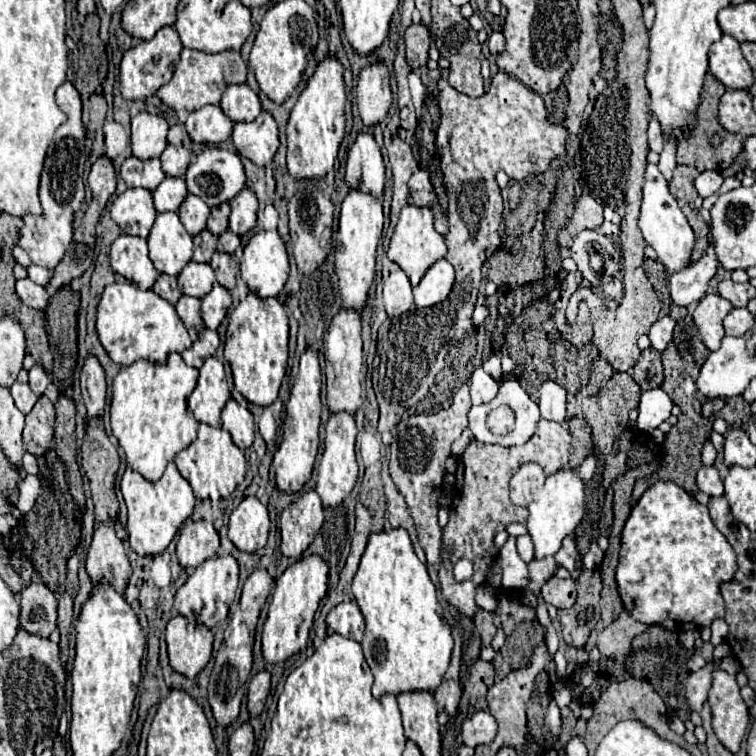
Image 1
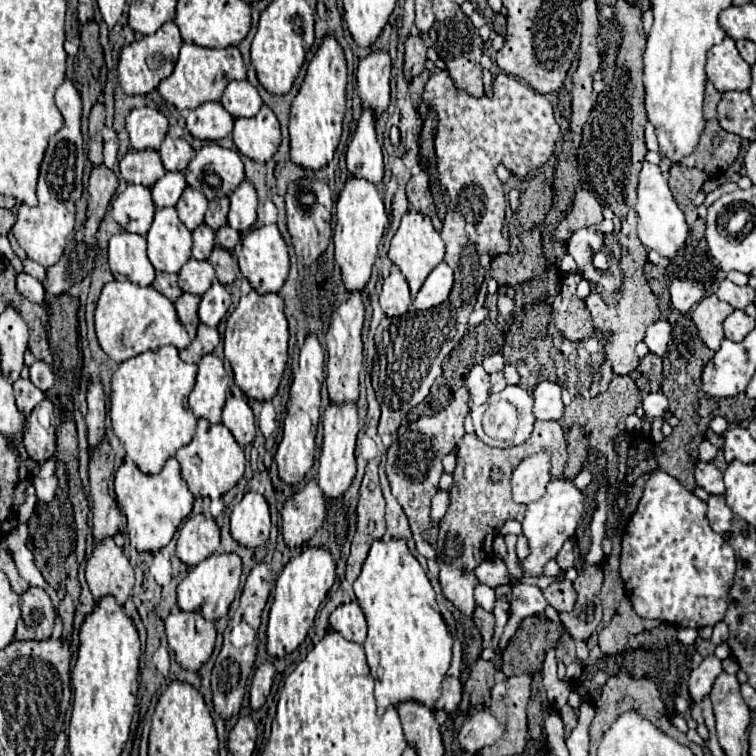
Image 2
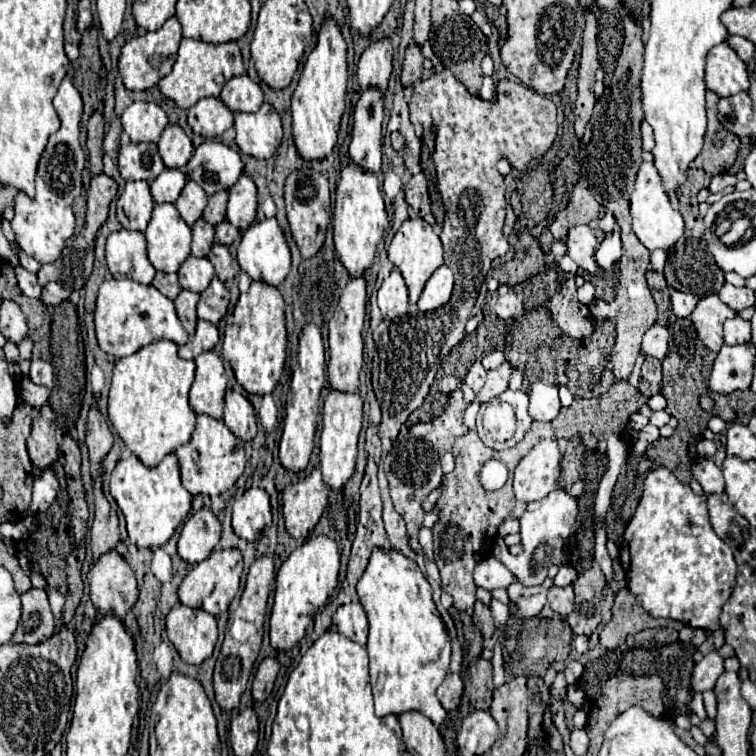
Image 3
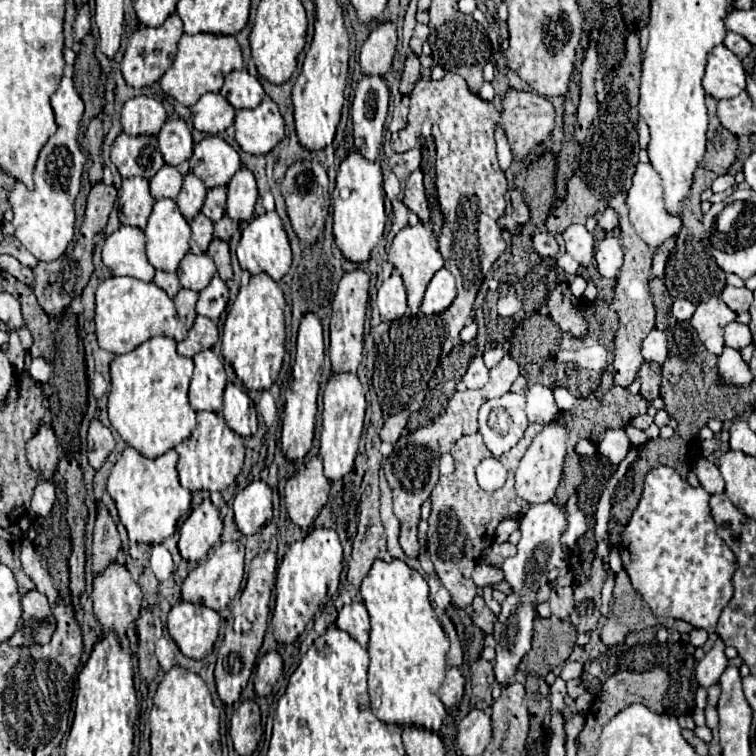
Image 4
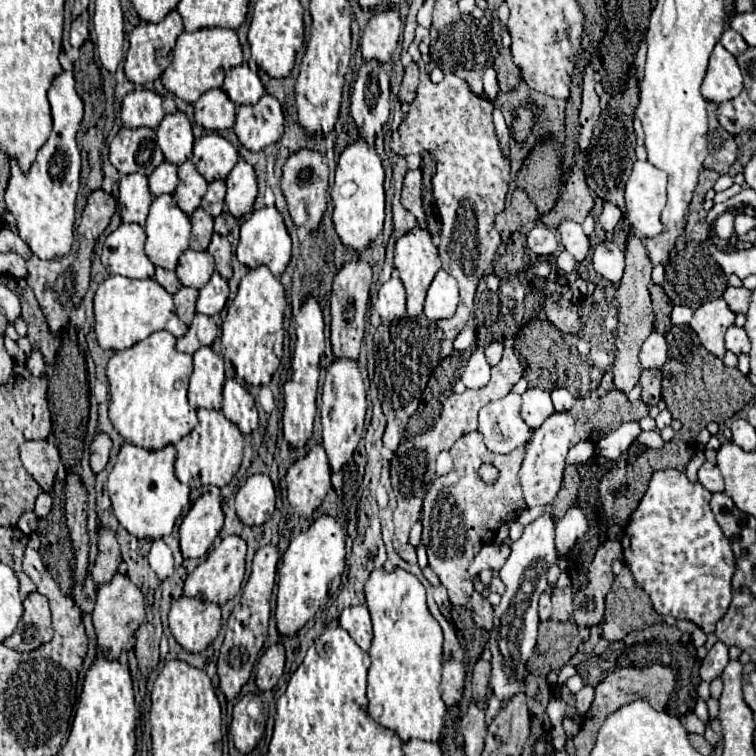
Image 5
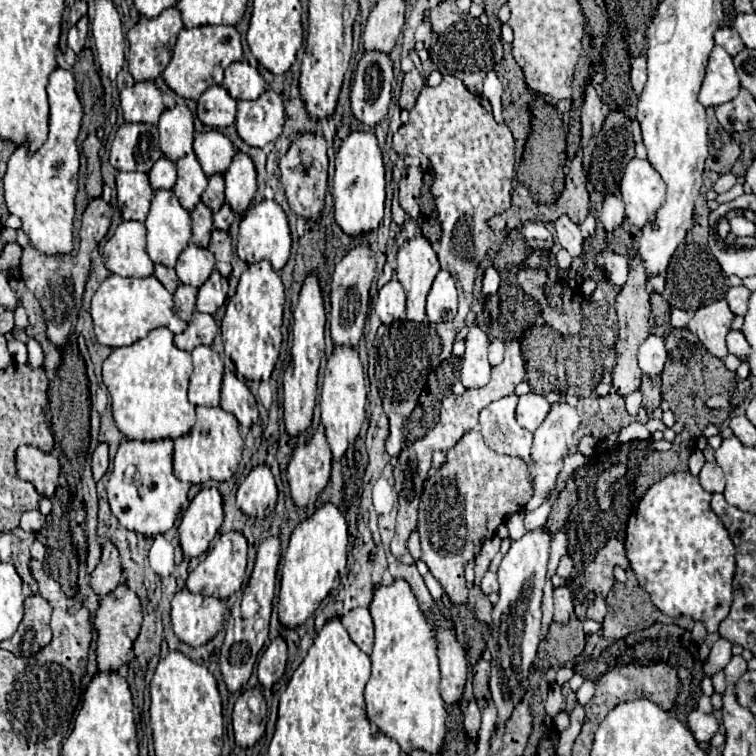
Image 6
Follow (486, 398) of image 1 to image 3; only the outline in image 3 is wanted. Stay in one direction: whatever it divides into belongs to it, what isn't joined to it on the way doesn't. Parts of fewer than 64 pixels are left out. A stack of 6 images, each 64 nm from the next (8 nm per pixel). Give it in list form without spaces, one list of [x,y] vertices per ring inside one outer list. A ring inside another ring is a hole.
[[[480,362],[472,364],[470,370],[468,370],[468,374],[466,374],[466,378],[464,378],[464,382],[466,382],[474,392],[482,390],[482,386],[484,386],[484,382],[486,382],[486,370],[484,370],[484,366],[482,366]]]

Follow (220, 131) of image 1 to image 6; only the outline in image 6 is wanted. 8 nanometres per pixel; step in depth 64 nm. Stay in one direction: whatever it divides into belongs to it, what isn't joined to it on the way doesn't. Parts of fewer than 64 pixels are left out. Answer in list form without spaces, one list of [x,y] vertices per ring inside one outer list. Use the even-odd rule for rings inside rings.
[[[210,86],[198,98],[198,120],[210,128],[226,128],[236,120],[236,100],[228,96],[224,86]]]

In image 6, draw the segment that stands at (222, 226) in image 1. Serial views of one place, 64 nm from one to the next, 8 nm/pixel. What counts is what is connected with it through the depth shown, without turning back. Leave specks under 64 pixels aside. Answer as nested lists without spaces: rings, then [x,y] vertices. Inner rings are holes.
[[[214,174],[208,178],[208,188],[202,194],[202,202],[208,204],[212,212],[216,212],[224,204],[224,176],[222,174]]]

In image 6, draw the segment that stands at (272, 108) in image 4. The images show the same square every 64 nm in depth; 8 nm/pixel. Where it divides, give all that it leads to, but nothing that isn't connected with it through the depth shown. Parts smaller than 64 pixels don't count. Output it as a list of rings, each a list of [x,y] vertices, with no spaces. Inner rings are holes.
[[[266,90],[258,100],[238,102],[236,128],[246,144],[264,148],[282,134],[282,126],[284,104],[274,90]]]

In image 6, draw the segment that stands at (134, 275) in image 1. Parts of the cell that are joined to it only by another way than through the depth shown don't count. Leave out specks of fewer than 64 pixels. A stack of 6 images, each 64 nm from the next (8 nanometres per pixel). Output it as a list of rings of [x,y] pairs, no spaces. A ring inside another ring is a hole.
[[[124,220],[104,246],[104,264],[120,276],[150,276],[154,262],[146,254],[146,226],[142,222]]]

